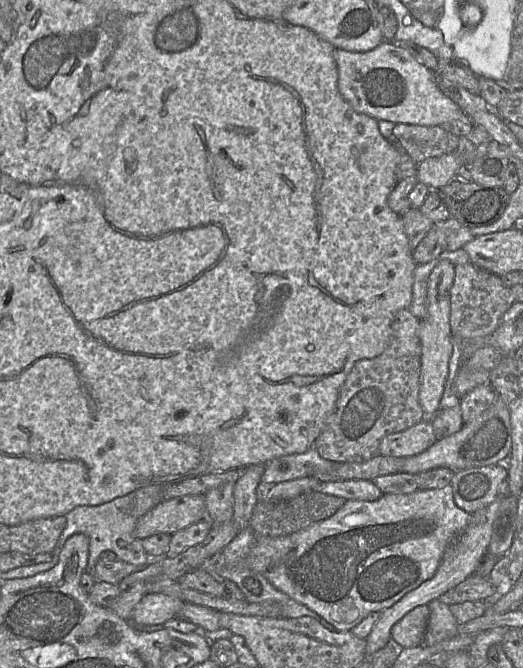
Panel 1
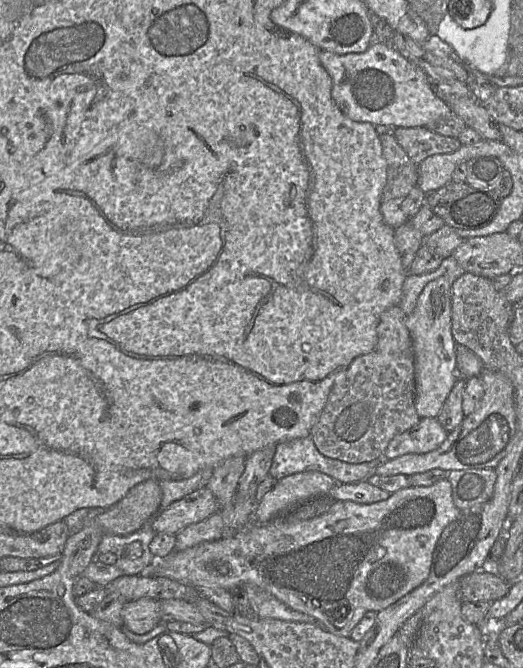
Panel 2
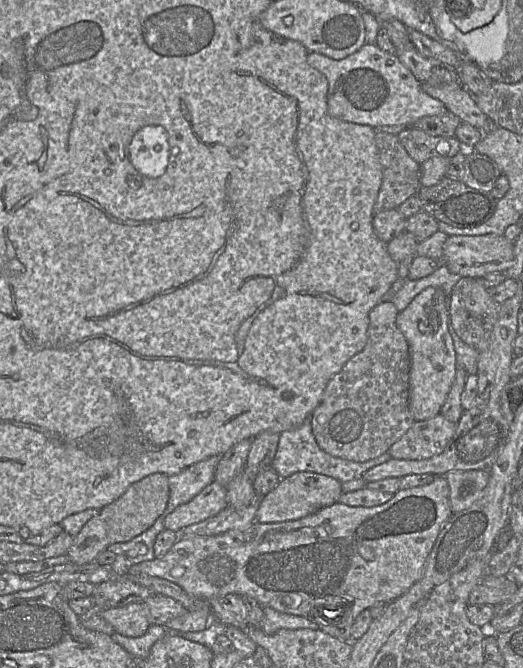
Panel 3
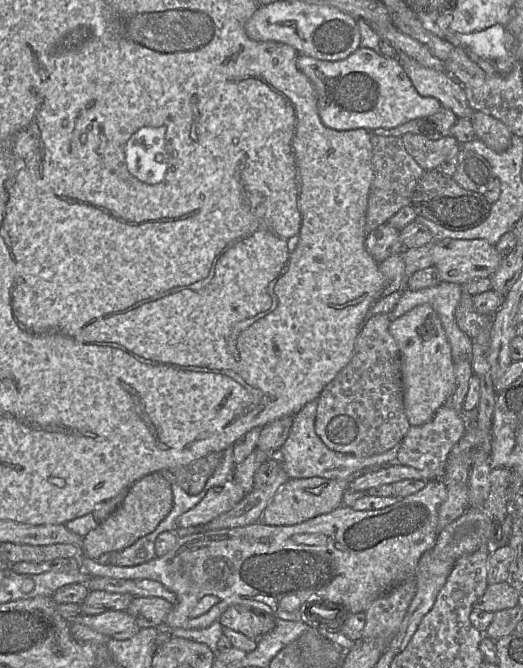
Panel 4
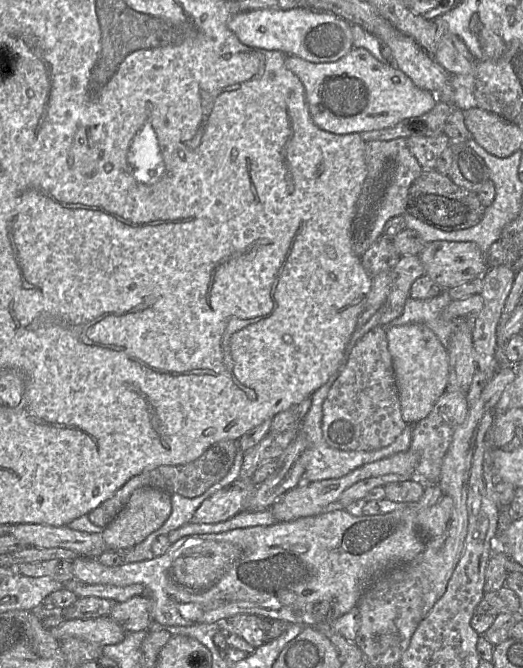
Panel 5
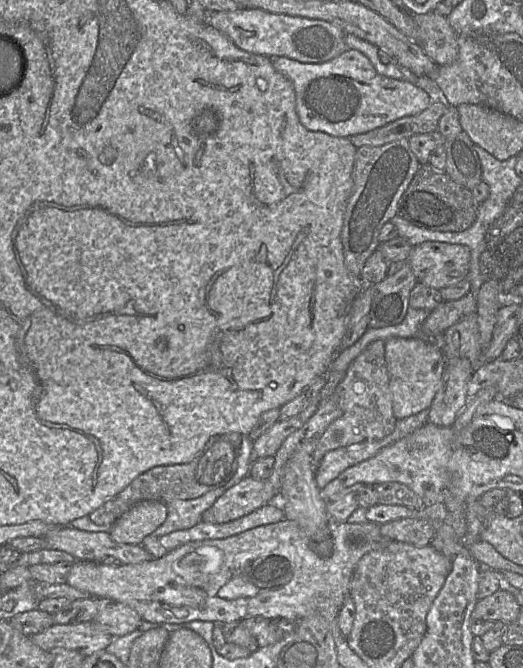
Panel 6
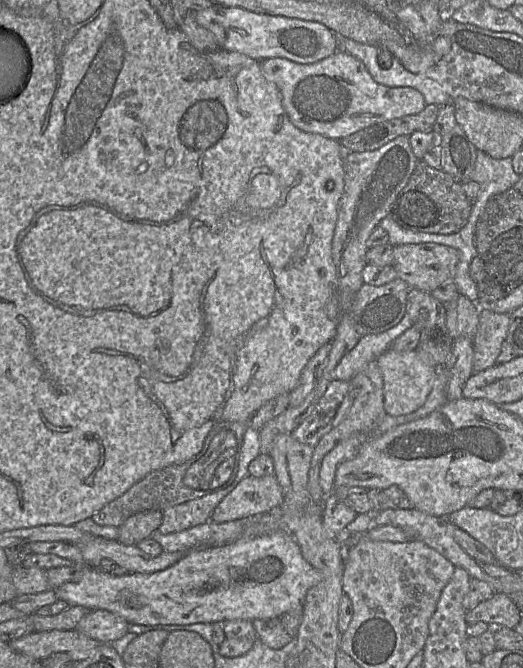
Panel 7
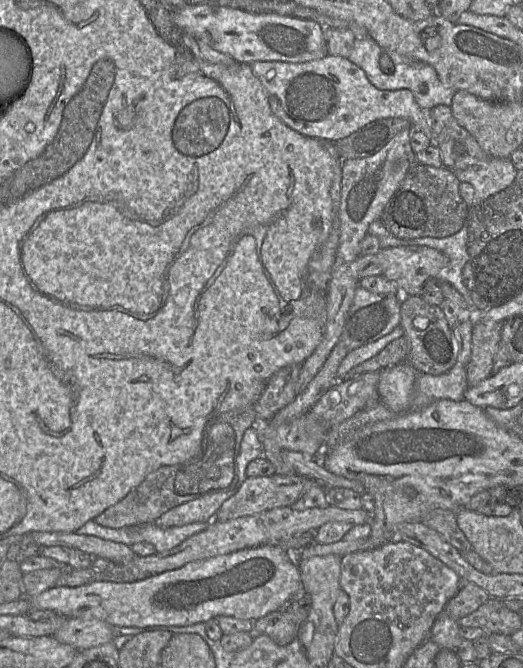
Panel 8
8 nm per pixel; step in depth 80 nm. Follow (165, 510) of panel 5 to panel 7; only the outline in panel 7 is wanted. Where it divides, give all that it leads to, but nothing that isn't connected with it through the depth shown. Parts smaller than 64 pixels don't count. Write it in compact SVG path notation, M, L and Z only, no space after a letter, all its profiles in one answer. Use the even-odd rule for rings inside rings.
M147 510L135 513L119 526L118 541L125 545L137 545L148 538L162 523L163 510Z

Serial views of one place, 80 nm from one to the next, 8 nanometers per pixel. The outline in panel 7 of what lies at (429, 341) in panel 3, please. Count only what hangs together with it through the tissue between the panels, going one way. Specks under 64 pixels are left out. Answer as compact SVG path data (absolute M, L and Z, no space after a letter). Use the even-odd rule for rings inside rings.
M389 348L379 356L377 363L383 379L383 404L386 414L392 416L410 414L425 403L438 368L423 362L415 350L396 352Z

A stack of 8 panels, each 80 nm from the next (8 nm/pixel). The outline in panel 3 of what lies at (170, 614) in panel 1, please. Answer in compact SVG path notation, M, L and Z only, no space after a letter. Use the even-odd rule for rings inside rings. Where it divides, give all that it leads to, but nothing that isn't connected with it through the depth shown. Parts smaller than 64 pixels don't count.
M145 602L103 610L103 618L116 633L126 637L141 637L151 626L149 610Z

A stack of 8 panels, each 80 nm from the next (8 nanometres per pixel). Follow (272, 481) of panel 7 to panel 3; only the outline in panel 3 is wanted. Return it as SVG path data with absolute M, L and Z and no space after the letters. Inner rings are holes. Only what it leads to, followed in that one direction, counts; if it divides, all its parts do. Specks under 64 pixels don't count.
M212 482L190 501L179 505L167 514L164 518L165 529L180 535L183 528L218 514L228 506L226 495L225 486Z

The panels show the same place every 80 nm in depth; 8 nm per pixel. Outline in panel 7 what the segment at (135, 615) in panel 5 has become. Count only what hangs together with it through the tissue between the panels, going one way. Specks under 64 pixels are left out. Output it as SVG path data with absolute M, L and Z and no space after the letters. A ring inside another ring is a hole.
M104 609L88 611L76 630L100 644L110 644L129 632L129 623L121 616Z

